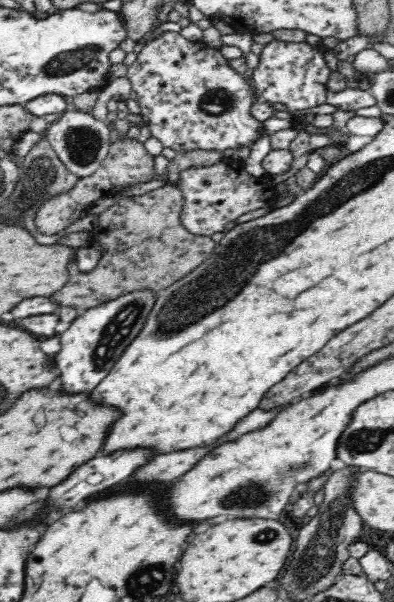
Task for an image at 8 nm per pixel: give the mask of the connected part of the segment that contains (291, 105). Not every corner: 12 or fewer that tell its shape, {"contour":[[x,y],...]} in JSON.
{"contour":[[306,41],[264,45],[251,85],[296,127],[327,103],[336,51]]}

